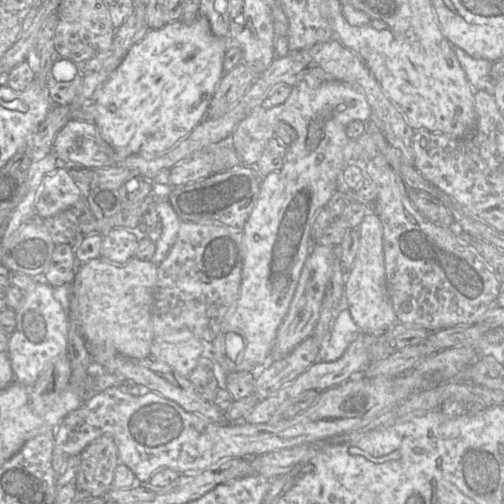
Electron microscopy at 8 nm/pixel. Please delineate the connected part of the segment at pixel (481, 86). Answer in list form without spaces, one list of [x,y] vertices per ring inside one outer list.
[[[453,47],[453,50],[473,90],[492,94],[496,83],[490,74],[493,62],[472,57],[459,47]]]

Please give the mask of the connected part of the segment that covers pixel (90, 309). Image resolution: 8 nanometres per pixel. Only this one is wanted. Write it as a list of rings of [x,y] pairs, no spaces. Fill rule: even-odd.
[[[103,257],[79,264],[71,282],[71,293],[76,296],[80,312],[80,328],[88,351],[89,346],[113,346],[126,357],[150,357],[153,342],[151,309],[158,278],[158,265],[136,257],[125,263]]]

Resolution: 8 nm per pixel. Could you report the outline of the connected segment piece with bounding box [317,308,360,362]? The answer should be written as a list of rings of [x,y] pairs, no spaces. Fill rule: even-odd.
[[[348,308],[334,315],[334,325],[321,342],[317,361],[332,362],[339,359],[349,345],[359,336],[360,330]]]

